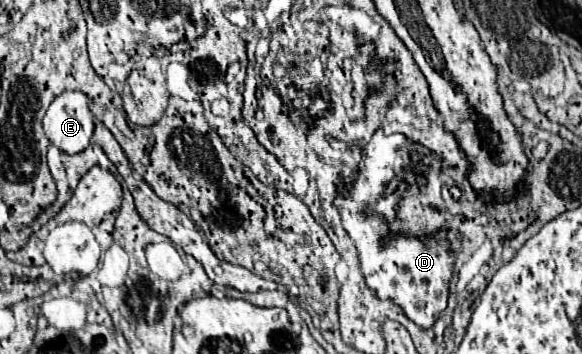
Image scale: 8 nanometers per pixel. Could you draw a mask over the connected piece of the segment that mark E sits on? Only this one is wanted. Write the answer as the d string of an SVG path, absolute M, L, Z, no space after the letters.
M78 90L62 92L60 96L56 96L52 100L52 104L44 116L44 134L64 154L74 156L88 148L92 132L94 132L94 114L90 110L90 104L92 104L92 100L84 92L78 92Z

